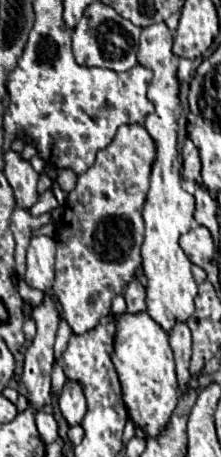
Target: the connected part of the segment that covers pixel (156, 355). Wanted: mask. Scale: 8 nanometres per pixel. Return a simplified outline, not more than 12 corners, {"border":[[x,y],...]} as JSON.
{"border":[[120,314],[112,362],[130,420],[160,434],[178,402],[166,330]]}

